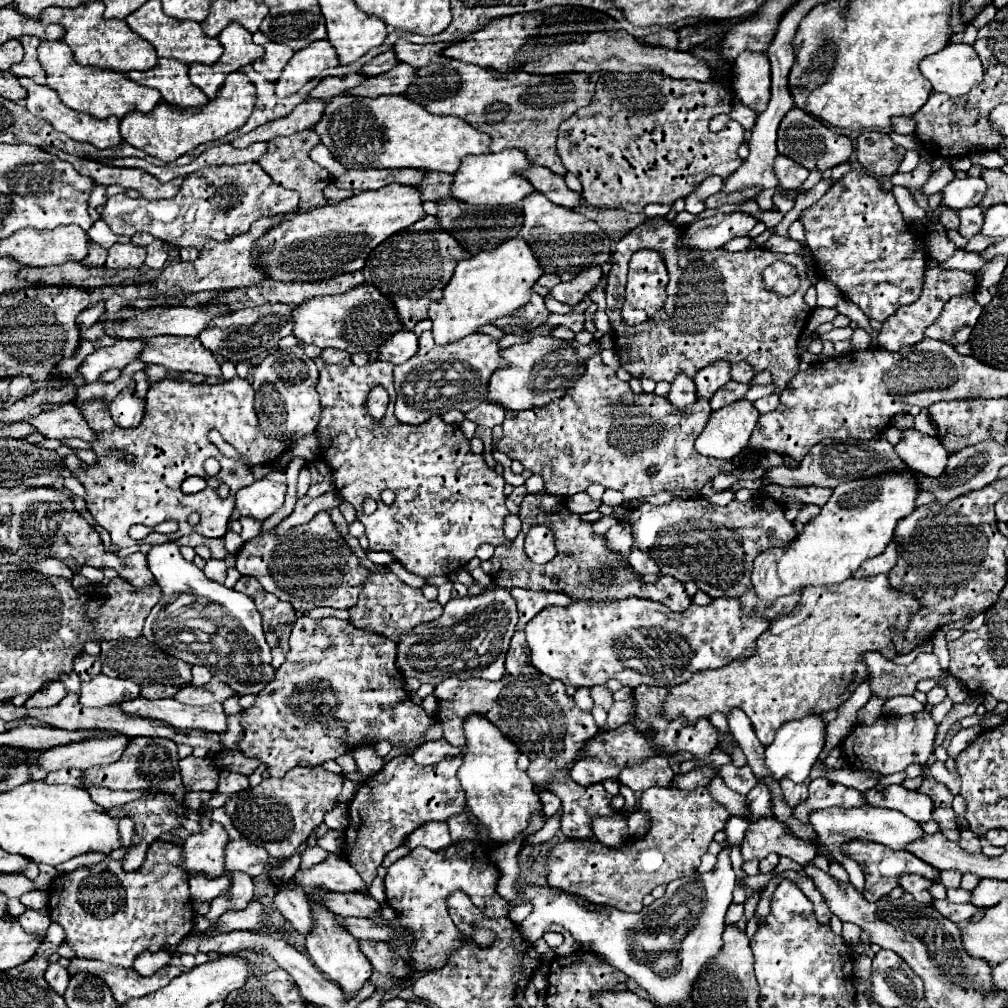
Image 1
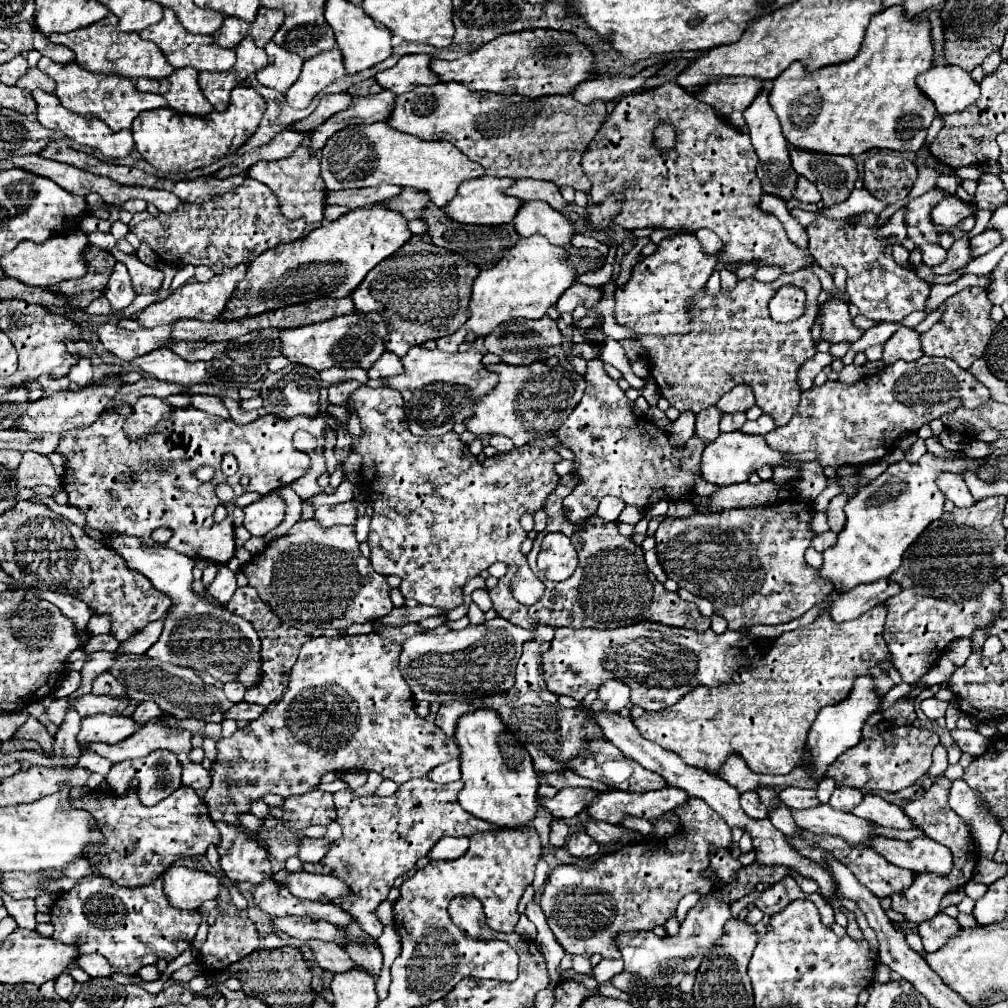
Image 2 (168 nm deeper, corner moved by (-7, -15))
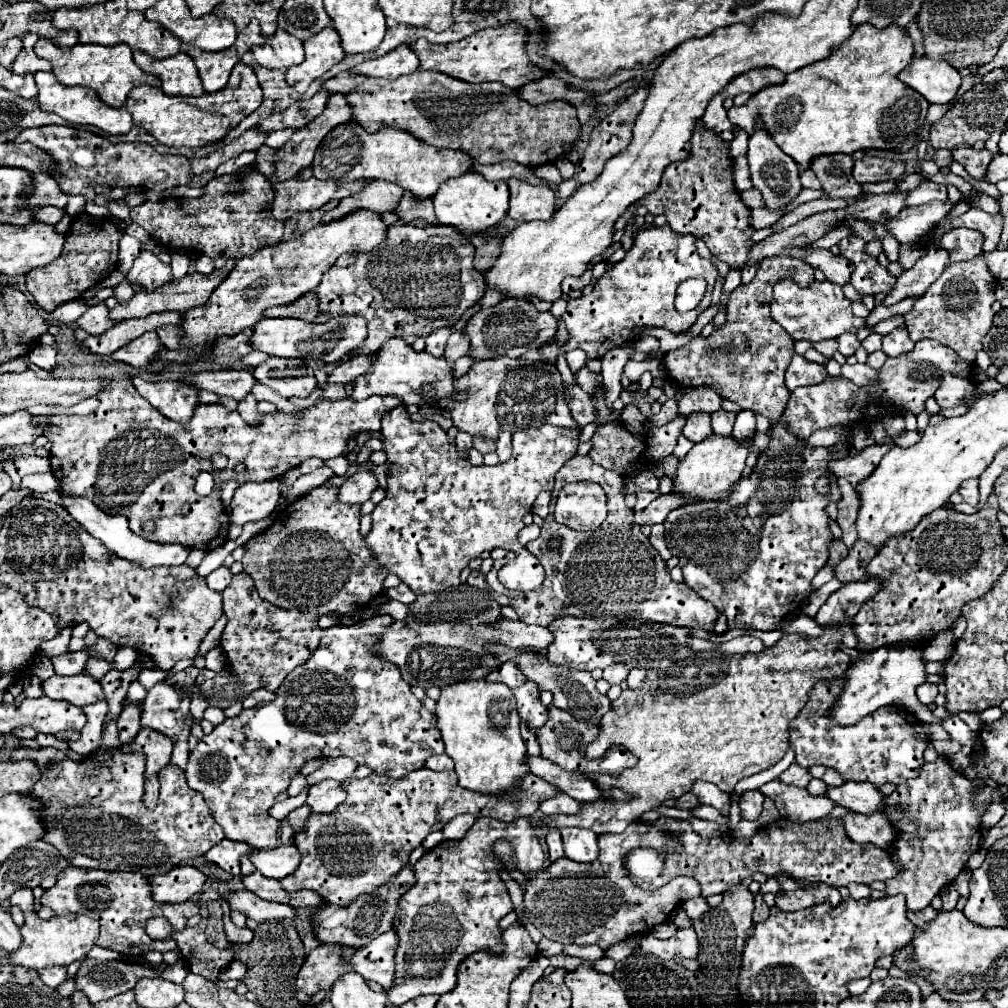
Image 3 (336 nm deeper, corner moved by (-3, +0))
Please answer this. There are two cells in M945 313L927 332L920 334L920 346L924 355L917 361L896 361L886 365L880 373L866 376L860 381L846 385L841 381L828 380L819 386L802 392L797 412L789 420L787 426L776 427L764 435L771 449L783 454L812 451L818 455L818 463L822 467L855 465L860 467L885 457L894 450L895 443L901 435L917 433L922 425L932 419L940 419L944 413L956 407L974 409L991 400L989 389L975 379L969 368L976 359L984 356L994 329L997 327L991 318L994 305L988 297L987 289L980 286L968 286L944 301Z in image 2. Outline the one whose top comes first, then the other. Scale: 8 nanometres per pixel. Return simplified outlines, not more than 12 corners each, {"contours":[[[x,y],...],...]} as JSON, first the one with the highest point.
{"contours":[[[968,286],[920,334],[924,354],[969,370],[994,329],[987,289]],[[924,354],[802,392],[764,435],[822,467],[860,467],[956,407],[991,400]]]}

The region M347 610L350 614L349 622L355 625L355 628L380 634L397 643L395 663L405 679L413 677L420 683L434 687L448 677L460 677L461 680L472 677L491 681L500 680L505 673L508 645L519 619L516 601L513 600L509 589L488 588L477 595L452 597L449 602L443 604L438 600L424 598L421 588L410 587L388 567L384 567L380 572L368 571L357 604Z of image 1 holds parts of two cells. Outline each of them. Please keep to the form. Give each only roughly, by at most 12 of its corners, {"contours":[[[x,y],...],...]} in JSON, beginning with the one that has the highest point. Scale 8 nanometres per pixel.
{"contours":[[[384,567],[368,571],[355,628],[398,643],[418,625],[439,618],[427,600]],[[509,589],[452,597],[397,643],[405,679],[498,681],[518,625]]]}

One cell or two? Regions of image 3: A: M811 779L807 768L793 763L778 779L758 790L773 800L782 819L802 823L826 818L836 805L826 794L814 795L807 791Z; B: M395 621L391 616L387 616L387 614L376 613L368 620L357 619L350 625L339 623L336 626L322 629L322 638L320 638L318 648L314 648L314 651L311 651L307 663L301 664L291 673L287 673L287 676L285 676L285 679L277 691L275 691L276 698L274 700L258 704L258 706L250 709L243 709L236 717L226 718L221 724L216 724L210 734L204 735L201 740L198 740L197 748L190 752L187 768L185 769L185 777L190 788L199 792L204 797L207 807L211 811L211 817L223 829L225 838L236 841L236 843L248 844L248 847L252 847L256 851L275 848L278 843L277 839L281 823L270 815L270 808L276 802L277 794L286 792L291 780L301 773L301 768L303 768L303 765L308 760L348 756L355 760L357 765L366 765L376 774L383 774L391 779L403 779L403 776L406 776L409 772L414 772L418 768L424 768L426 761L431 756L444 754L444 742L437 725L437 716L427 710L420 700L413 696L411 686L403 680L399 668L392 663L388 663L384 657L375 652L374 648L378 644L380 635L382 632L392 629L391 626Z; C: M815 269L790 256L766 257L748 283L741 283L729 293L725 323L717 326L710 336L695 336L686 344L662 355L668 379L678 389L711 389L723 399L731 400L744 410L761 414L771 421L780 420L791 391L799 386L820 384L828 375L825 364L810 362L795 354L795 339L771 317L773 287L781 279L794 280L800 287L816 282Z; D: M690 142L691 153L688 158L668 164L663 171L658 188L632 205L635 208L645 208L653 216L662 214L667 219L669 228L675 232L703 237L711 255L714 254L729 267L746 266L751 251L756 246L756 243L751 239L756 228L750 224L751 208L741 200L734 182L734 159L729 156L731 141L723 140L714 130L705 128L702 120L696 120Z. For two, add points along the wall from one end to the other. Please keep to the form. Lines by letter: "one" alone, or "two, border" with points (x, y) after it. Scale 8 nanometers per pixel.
A: two, border (778, 779), (783, 783), (797, 785), (806, 789)
B: one
C: two, border (794, 353), (787, 364), (783, 376), (784, 384), (790, 391)
D: one

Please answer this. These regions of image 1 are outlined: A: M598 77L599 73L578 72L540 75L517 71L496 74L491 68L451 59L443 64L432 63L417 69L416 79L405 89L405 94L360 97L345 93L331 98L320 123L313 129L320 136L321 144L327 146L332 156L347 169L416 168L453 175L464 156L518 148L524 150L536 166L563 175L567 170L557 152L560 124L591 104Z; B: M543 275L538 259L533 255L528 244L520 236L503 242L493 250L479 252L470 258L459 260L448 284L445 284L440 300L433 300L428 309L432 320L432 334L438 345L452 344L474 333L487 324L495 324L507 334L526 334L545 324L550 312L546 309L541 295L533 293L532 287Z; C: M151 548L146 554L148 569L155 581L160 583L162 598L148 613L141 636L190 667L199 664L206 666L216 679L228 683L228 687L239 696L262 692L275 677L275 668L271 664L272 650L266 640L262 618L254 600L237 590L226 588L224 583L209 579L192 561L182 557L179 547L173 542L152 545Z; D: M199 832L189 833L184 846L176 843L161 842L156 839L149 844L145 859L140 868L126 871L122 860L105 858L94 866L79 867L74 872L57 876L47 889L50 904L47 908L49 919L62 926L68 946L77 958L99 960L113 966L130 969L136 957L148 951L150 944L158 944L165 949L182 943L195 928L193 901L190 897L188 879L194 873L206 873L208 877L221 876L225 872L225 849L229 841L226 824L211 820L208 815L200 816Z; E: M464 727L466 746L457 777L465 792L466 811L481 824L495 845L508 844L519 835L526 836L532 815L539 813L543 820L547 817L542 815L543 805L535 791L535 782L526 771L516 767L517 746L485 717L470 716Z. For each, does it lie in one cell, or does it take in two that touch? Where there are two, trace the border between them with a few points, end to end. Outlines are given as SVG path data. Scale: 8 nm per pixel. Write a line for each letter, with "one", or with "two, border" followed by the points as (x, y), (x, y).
A: two, border (404, 95), (420, 103), (431, 113), (456, 115), (483, 131), (490, 137), (489, 150)
B: two, border (532, 292), (523, 306), (511, 314), (503, 315), (494, 323)
C: one
D: two, border (183, 847), (182, 865), (189, 874)
E: one

